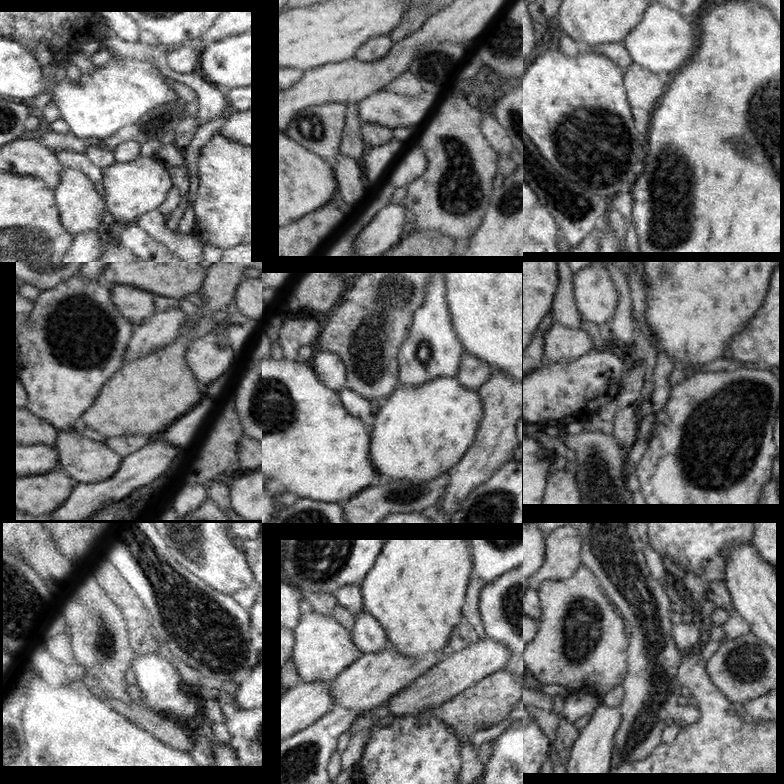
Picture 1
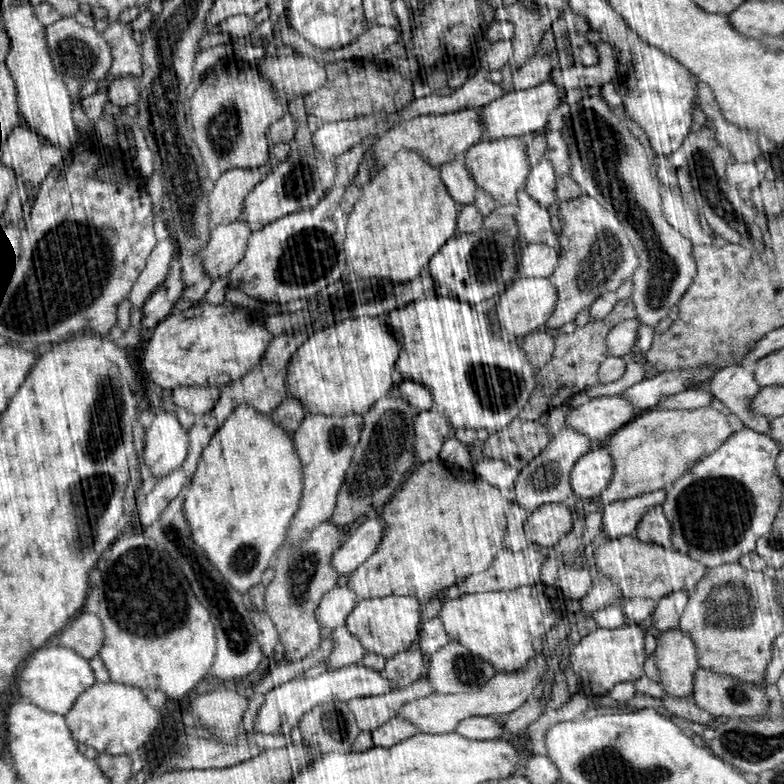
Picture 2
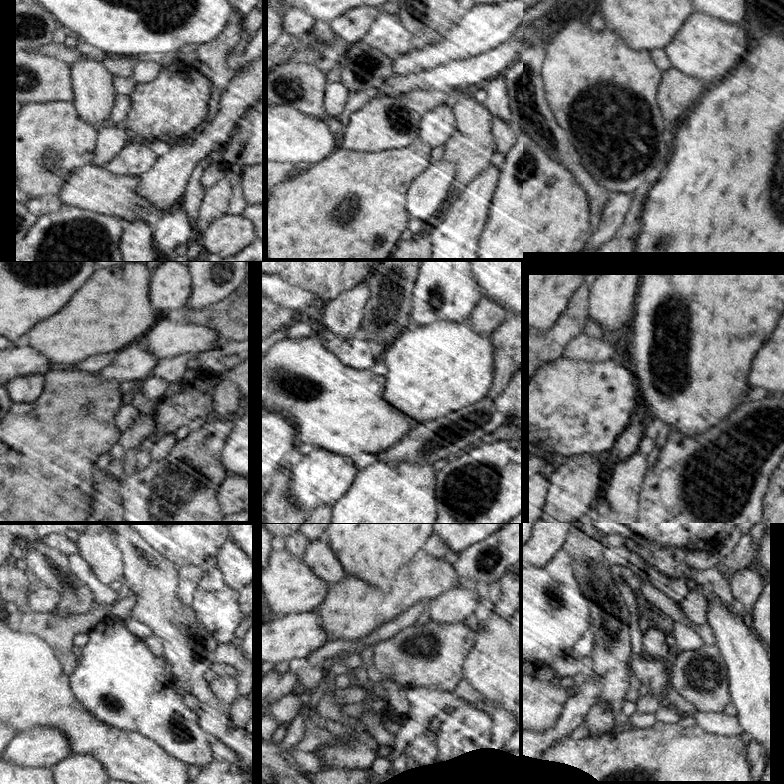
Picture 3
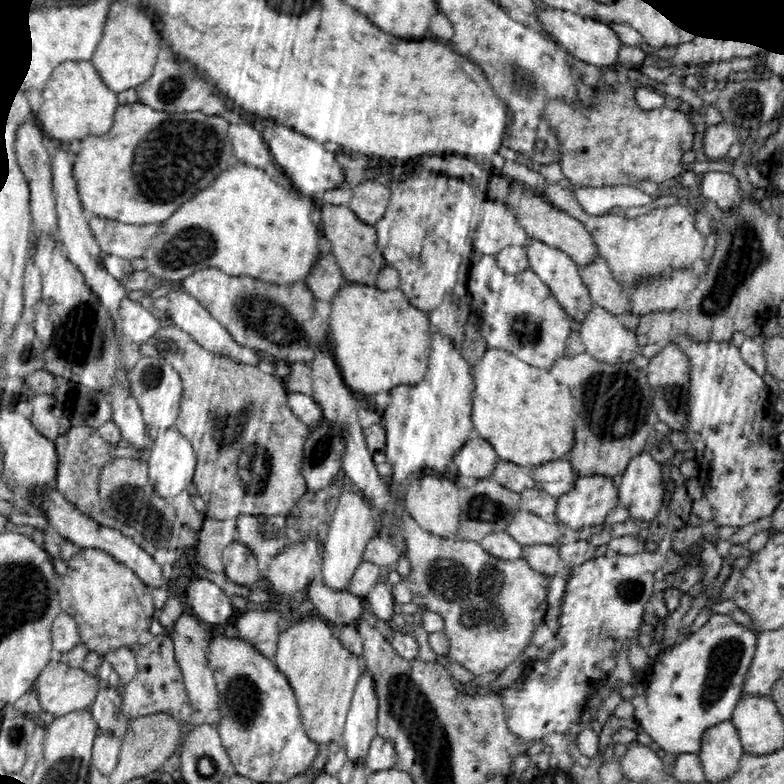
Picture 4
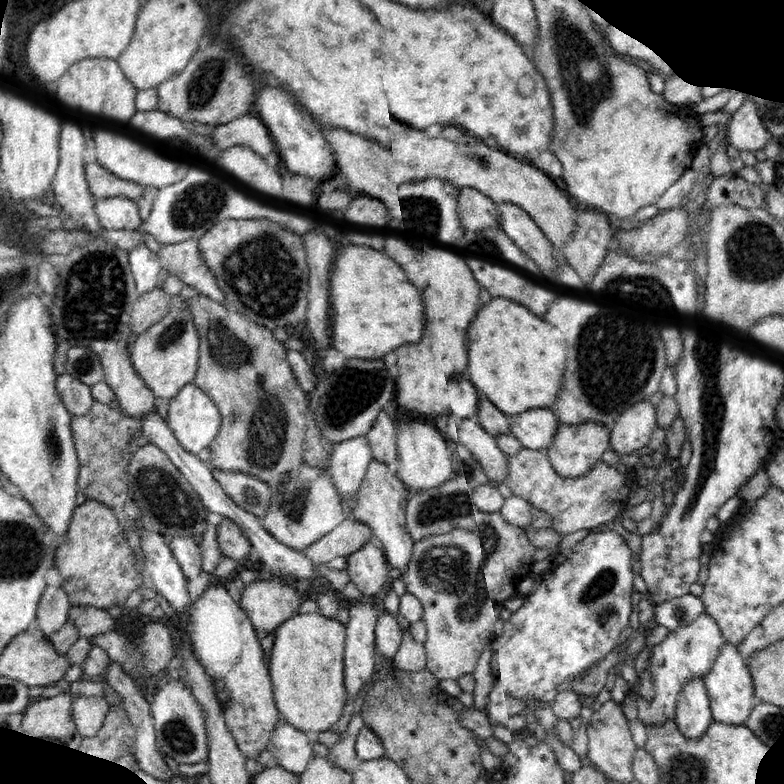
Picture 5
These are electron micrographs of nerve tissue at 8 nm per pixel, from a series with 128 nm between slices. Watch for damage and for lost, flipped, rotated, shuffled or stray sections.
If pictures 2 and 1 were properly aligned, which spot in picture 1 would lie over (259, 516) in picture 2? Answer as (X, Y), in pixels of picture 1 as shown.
(509, 235)

